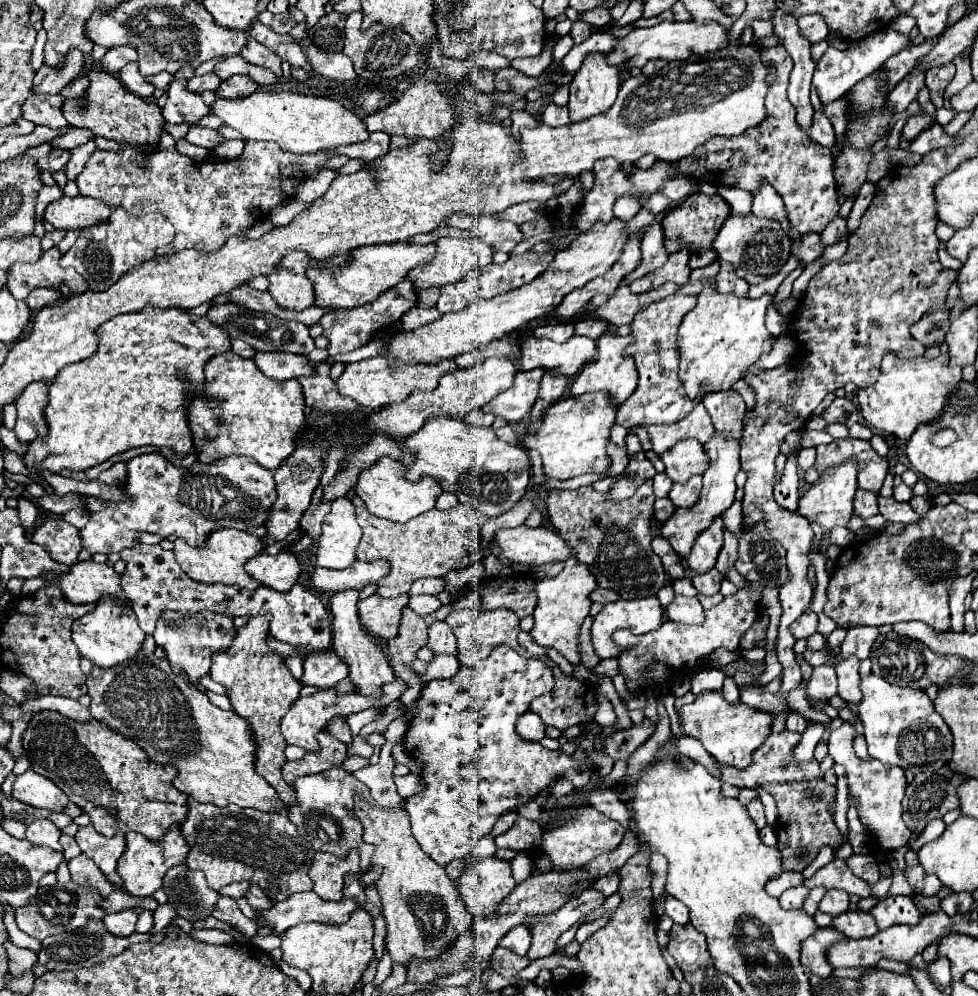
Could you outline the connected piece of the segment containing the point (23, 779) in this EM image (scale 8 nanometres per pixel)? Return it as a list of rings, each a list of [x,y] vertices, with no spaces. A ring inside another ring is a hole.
[[[27,769],[23,775],[17,775],[11,795],[31,807],[61,811],[69,817],[77,817],[83,813],[51,779],[35,773],[33,769]]]

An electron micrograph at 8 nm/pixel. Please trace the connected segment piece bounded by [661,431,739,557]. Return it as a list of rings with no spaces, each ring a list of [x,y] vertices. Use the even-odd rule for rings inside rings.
[[[715,431],[713,437],[703,445],[705,453],[709,457],[709,467],[703,473],[703,489],[699,495],[699,501],[689,509],[677,509],[663,525],[661,535],[671,543],[671,547],[681,555],[687,557],[687,551],[691,551],[691,541],[695,541],[695,533],[701,533],[713,517],[721,515],[725,509],[731,507],[735,501],[735,475],[739,471],[739,443],[725,433]]]

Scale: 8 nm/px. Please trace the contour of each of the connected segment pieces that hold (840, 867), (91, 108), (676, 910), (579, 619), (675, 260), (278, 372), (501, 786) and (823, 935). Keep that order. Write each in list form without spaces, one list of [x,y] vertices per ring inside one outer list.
[[[831,861],[829,865],[821,867],[811,879],[805,879],[805,885],[817,887],[817,885],[825,885],[827,889],[843,889],[847,893],[855,893],[863,899],[873,897],[871,895],[871,885],[859,877],[855,877],[849,867],[845,865],[845,861]]]
[[[89,71],[87,73],[89,87],[85,95],[79,99],[65,99],[63,115],[69,125],[85,127],[95,135],[115,139],[117,143],[129,143],[131,147],[139,145],[157,145],[159,133],[163,129],[161,109],[155,103],[147,103],[141,97],[127,91],[113,75],[105,71]]]
[[[670,896],[664,903],[664,914],[676,924],[685,925],[689,922],[688,908],[681,901],[675,901],[675,898]]]
[[[575,557],[571,561],[565,561],[565,567],[555,577],[535,577],[533,593],[537,597],[537,605],[533,611],[535,625],[529,631],[531,639],[543,647],[553,647],[561,655],[565,655],[573,665],[579,663],[579,651],[577,651],[577,633],[583,623],[583,619],[589,615],[591,599],[589,593],[597,587],[595,577],[589,573],[587,565],[577,563]]]
[[[689,249],[675,251],[675,253],[669,255],[669,259],[667,259],[667,263],[663,267],[635,279],[631,285],[653,285],[653,289],[667,283],[667,281],[683,285],[683,283],[689,281],[689,273],[691,273],[687,261],[689,261]]]
[[[257,351],[255,353],[255,365],[271,379],[285,381],[285,379],[297,379],[307,373],[313,373],[313,365],[309,365],[305,355],[293,355],[293,353],[281,353],[281,351]]]
[[[499,647],[483,663],[473,667],[461,667],[451,679],[429,681],[419,697],[419,711],[409,721],[405,733],[405,751],[425,763],[421,777],[425,779],[425,791],[411,795],[405,805],[411,819],[411,831],[425,853],[429,853],[439,865],[445,865],[457,857],[465,857],[475,843],[491,833],[501,813],[529,803],[535,795],[549,785],[555,777],[567,777],[575,787],[585,787],[595,765],[587,759],[581,765],[561,753],[549,751],[533,741],[525,741],[517,735],[515,723],[529,709],[533,697],[553,689],[553,673],[547,663],[535,657],[523,657],[513,649]]]
[[[827,927],[827,929],[817,929],[811,937],[803,939],[801,943],[801,965],[811,969],[811,973],[819,975],[819,977],[827,977],[831,975],[831,967],[827,967],[827,945],[833,945],[835,941],[841,941],[845,935],[841,935],[835,927]]]

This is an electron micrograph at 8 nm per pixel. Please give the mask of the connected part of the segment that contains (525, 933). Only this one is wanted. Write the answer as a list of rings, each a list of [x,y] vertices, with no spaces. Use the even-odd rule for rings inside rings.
[[[517,925],[515,929],[505,933],[505,937],[499,941],[499,945],[511,949],[517,955],[525,955],[529,951],[529,947],[531,947],[531,931],[529,931],[529,927]]]

